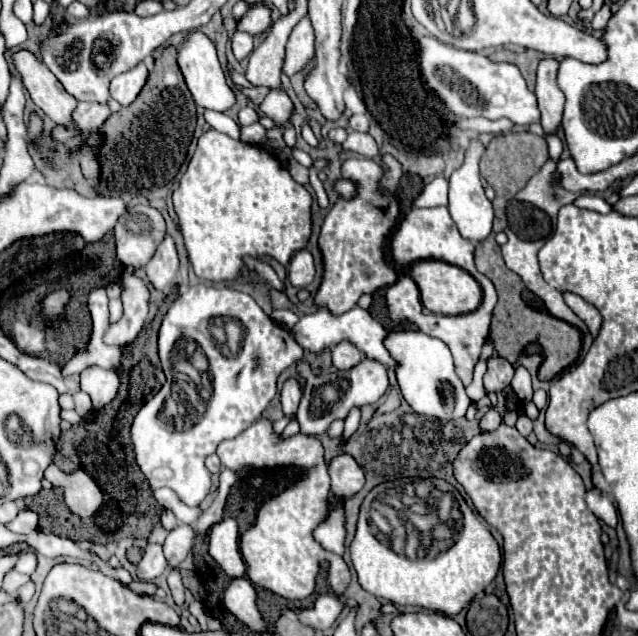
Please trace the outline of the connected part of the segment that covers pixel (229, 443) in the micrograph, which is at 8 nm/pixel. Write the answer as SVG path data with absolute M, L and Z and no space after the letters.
M271 418L255 420L247 430L217 446L217 456L225 468L233 472L243 468L249 470L245 484L247 496L251 498L259 496L273 472L287 470L289 466L295 466L301 472L299 478L291 478L277 494L263 498L257 508L255 524L241 538L241 554L247 562L249 580L287 600L305 600L313 594L319 562L327 558L327 552L311 538L311 530L325 518L325 502L329 496L329 474L323 452L325 450L315 436L299 432L291 438L283 438L273 430Z

